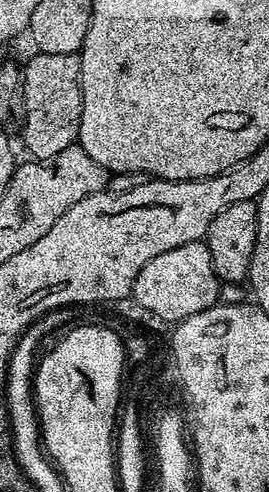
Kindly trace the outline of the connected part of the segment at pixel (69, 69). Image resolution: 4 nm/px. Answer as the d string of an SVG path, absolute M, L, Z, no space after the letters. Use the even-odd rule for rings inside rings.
M34 53L34 58L30 60L21 70L21 89L19 91L19 102L21 98L21 110L25 113L25 119L21 122L21 138L25 141L25 146L29 149L28 157L33 160L44 160L46 158L54 158L59 156L59 152L63 152L63 148L74 145L77 142L77 133L79 132L79 124L83 116L83 92L81 91L81 55L75 54L42 54Z

